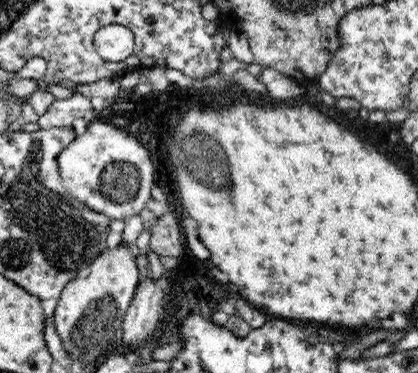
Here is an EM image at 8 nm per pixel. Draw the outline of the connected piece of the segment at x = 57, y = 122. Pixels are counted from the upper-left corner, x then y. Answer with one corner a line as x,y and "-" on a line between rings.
73,94
69,99
56,100
44,115
39,117
38,124
40,130
53,127
70,128
75,119
89,119
95,111
91,99
81,94

